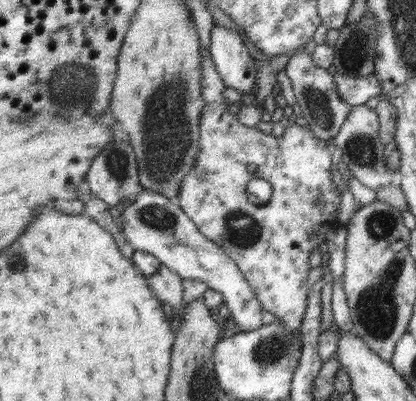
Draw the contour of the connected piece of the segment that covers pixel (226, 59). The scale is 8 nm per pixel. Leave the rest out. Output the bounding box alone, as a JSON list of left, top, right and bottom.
[207,24,256,95]

